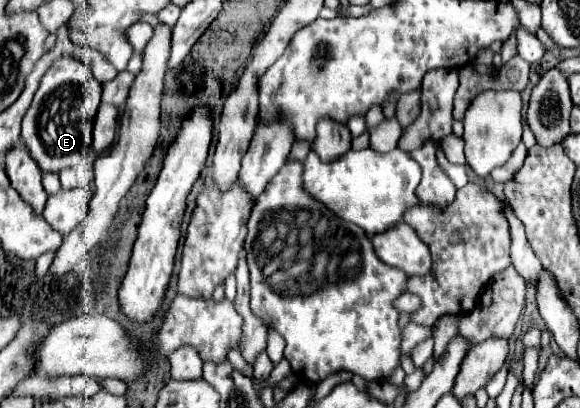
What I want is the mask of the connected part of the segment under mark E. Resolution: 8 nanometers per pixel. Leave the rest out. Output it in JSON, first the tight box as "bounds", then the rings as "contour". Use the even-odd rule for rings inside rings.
{"bounds":[22,55,102,173],"contour":[[[74,55],[58,57],[44,73],[30,109],[22,119],[22,141],[42,173],[76,167],[86,159],[92,145],[92,123],[100,107],[102,85],[94,79],[92,67]]]}

